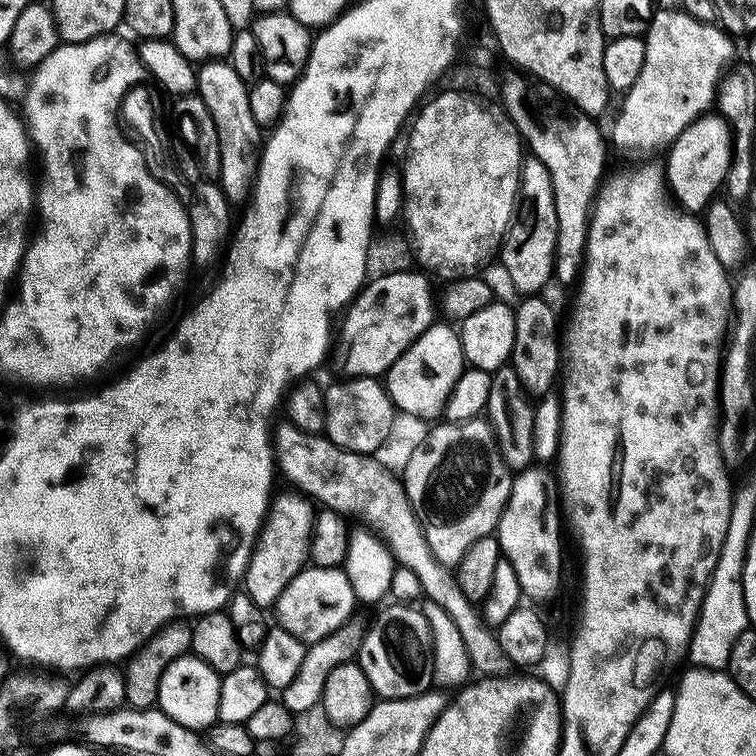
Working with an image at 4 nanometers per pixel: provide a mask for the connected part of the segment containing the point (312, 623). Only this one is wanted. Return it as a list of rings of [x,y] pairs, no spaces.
[[[306,566],[282,590],[276,600],[274,613],[275,623],[284,628],[294,638],[298,638],[306,646],[334,634],[346,621],[353,619],[352,612],[358,608],[358,601],[346,574],[340,568],[317,568]]]

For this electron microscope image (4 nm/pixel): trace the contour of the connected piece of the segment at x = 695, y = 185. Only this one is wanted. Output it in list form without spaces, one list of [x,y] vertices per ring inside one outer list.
[[[719,114],[701,116],[699,120],[686,126],[678,139],[672,141],[667,149],[667,186],[670,188],[676,184],[671,195],[679,207],[693,214],[699,213],[719,193],[716,192],[719,188],[721,191],[722,185],[728,179],[733,147],[734,133],[728,121]]]

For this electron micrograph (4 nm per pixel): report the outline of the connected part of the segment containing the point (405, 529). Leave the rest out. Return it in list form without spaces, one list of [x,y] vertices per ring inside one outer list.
[[[283,423],[275,425],[272,436],[274,464],[279,475],[281,472],[295,491],[311,498],[327,511],[339,512],[345,518],[357,516],[364,523],[361,525],[367,526],[383,540],[399,567],[418,574],[421,593],[434,602],[441,613],[450,614],[454,626],[458,626],[473,673],[481,677],[507,673],[510,665],[499,635],[486,623],[481,609],[462,594],[462,586],[458,586],[449,565],[436,561],[436,555],[430,550],[426,534],[404,492],[401,477],[397,473],[395,476],[386,465],[379,464],[375,455],[363,456],[342,450],[323,434],[304,432],[294,423]]]

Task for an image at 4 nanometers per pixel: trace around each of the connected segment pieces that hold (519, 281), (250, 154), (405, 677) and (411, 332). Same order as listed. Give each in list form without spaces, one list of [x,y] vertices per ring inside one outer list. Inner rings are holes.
[[[528,154],[520,162],[520,191],[518,203],[508,233],[500,246],[498,260],[504,263],[508,280],[520,294],[536,294],[551,281],[556,266],[558,214],[554,214],[554,190],[550,170],[542,166],[537,156]]]
[[[223,59],[209,60],[199,65],[196,74],[196,92],[206,102],[206,110],[210,110],[210,118],[214,118],[214,126],[218,126],[218,142],[220,143],[220,178],[219,185],[228,195],[229,201],[236,202],[244,195],[249,195],[253,187],[258,161],[262,151],[262,125],[254,122],[254,114],[250,114],[249,85],[238,78],[238,70],[234,70],[231,62]]]
[[[392,602],[389,603],[389,605],[389,608],[384,608],[380,613],[377,614],[376,621],[374,621],[373,624],[369,623],[367,625],[366,631],[364,633],[364,641],[362,642],[362,646],[360,647],[358,653],[358,663],[360,669],[366,674],[366,678],[370,682],[373,693],[375,693],[377,697],[383,698],[385,700],[401,700],[402,698],[410,698],[411,696],[420,696],[424,692],[429,691],[434,684],[432,678],[432,631],[434,628],[419,607],[409,606],[404,602]]]
[[[420,270],[386,274],[377,280],[369,280],[356,293],[356,299],[343,313],[344,321],[339,321],[338,331],[334,336],[334,347],[330,352],[330,365],[337,372],[337,377],[354,376],[381,377],[384,370],[392,368],[394,362],[434,323],[434,292],[428,285],[429,277]]]

